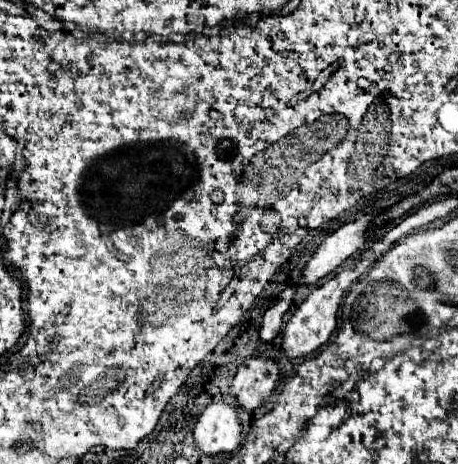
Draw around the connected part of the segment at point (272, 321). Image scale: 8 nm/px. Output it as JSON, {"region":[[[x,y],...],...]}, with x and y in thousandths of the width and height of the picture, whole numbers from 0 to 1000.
{"region":[[[627,619],[627,623],[596,649],[596,657],[579,670],[574,696],[570,696],[570,709],[566,709],[566,731],[570,731],[570,739],[587,739],[587,735],[614,713],[618,679],[622,679],[627,666],[635,662],[635,640],[644,636],[644,627],[648,627],[648,619]]]}

